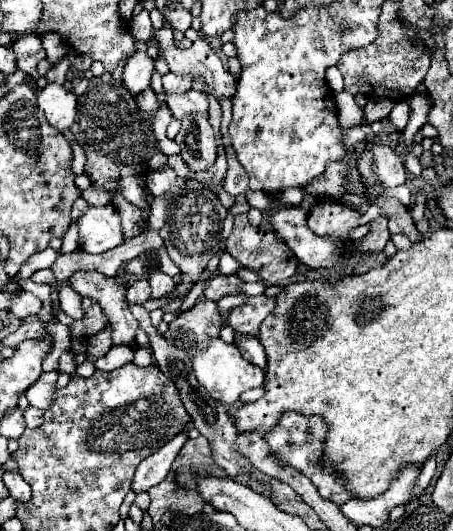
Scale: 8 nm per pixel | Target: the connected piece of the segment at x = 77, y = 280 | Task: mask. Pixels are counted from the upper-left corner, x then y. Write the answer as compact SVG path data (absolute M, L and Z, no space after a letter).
M76 272L70 276L70 286L86 298L92 298L100 304L108 328L112 330L114 346L134 346L136 330L140 328L138 320L126 308L126 288L114 284L100 272Z

